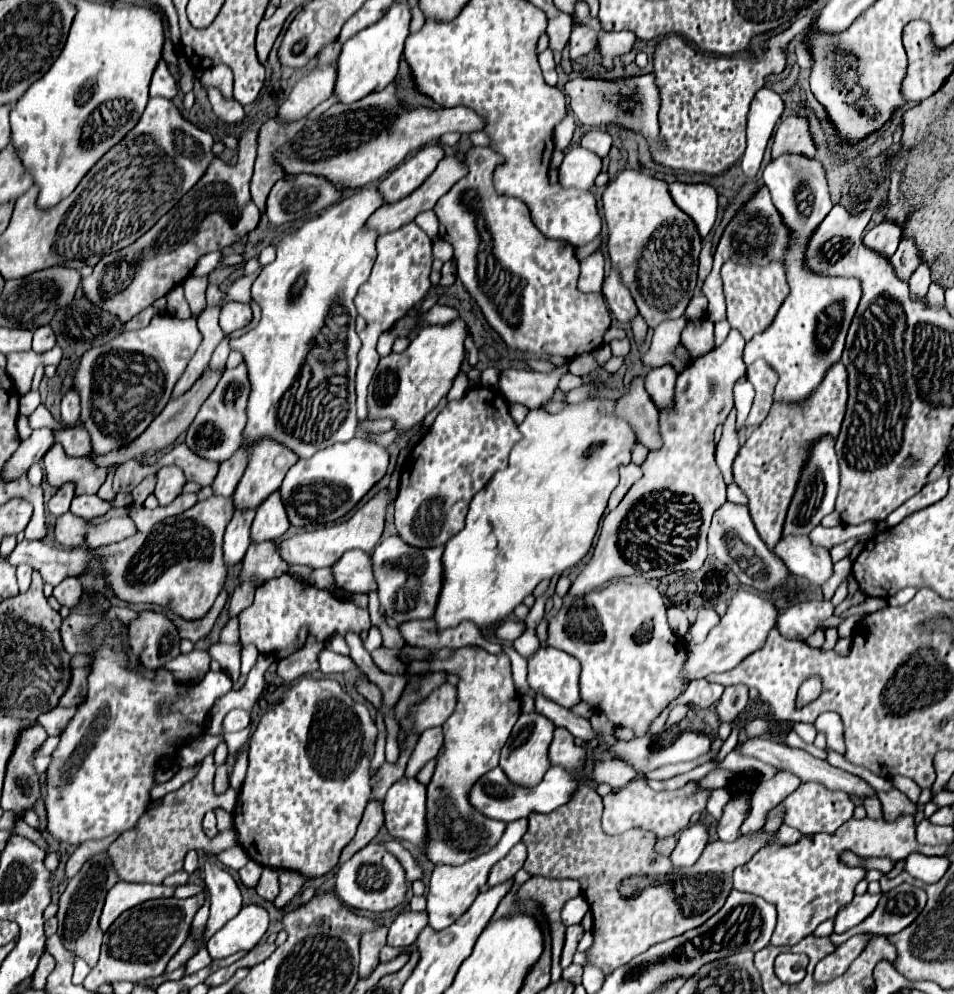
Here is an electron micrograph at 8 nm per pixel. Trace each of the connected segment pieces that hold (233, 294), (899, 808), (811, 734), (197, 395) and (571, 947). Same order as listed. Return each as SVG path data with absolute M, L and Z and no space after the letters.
M263 266L253 274L242 276L237 279L227 290L226 298L220 303L219 307L224 306L224 304L229 301L237 301L242 303L249 303L252 299L251 296L251 286L254 280L257 278L258 274L260 274L260 270Z
M900 790L880 792L878 798L880 798L882 808L884 808L884 820L888 820L888 822L894 822L898 816L904 816L904 814L916 816L916 812L918 812L916 804Z
M794 722L792 724L792 730L806 742L806 744L812 744L814 738L816 738L816 728L814 724L806 724L806 722Z
M206 370L206 372L200 376L200 380L190 388L190 392L182 394L180 398L172 398L172 400L166 404L166 408L154 418L154 424L150 424L150 428L146 428L146 432L144 432L142 436L138 436L138 440L134 440L134 444L130 444L130 448L122 448L122 452L110 452L110 456L94 456L96 464L98 464L98 466L122 464L122 462L128 462L128 460L132 460L132 458L138 458L140 454L146 454L146 452L150 452L150 450L162 450L162 448L166 448L168 444L176 442L176 438L178 438L180 434L184 434L186 428L192 424L192 420L194 420L198 408L202 406L202 402L206 400L206 396L210 396L210 392L214 390L214 384L218 384L220 374L222 374L222 370L218 370L218 372Z
M574 924L574 926L568 926L566 928L566 940L564 940L564 948L562 948L562 956L560 956L560 966L566 968L570 966L572 962L572 956L576 952L576 946L578 946L578 940L582 938L582 926L580 924Z

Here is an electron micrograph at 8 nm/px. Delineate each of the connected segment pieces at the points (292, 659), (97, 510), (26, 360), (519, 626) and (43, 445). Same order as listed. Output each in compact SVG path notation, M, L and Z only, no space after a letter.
M310 640L302 650L286 656L286 658L278 658L276 660L276 674L284 680L284 682L292 682L308 672L316 672L318 670L318 652L324 648L324 644L314 644L314 640Z
M82 494L82 496L74 496L70 504L70 512L80 518L92 518L106 514L112 506L124 506L126 502L130 502L128 494L118 494L114 500L102 500L96 494Z
M56 346L54 350L48 350L42 354L28 350L28 352L18 352L18 354L8 354L6 358L8 358L8 374L14 380L16 390L20 394L26 394L30 390L34 370L38 366L48 366L48 364L58 366L58 362L62 358L62 350L60 350L60 346Z
M516 618L504 620L504 622L498 624L498 628L496 628L496 636L498 636L500 640L516 640L522 632L524 632L524 622L520 622L520 620L516 620Z
M48 428L34 430L28 440L20 442L18 450L2 466L2 480L12 482L12 480L18 480L20 476L24 476L32 464L40 462L40 458L44 456L46 448L50 448L50 444L54 444L52 430L48 430Z

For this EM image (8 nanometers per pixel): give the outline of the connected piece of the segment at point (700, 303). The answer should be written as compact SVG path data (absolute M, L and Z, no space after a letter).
M694 296L686 308L686 316L690 320L696 320L696 318L702 318L706 312L706 298L704 296Z

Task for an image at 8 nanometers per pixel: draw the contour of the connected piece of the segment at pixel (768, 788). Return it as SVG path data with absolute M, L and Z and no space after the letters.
M778 772L774 778L760 782L752 796L752 812L740 828L742 834L754 832L754 828L762 828L766 822L764 816L767 816L770 808L778 806L790 792L794 792L794 788L798 788L798 784L800 778L790 772Z

